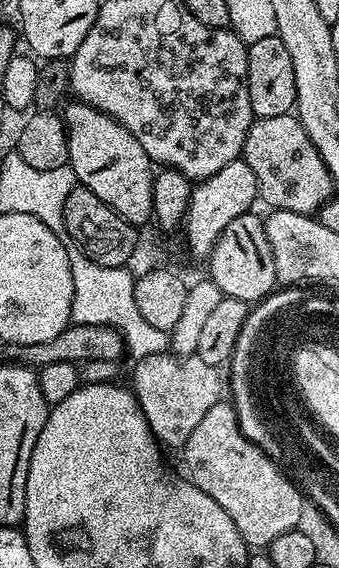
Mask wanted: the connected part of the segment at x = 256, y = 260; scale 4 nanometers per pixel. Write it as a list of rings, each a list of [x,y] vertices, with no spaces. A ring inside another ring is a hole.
[[[249,210],[238,218],[234,218],[234,222],[230,222],[230,226],[226,226],[226,230],[222,230],[218,240],[214,242],[211,254],[206,257],[207,279],[212,280],[213,284],[218,286],[223,297],[242,298],[242,302],[246,302],[249,306],[264,300],[278,284],[274,270],[274,254],[270,254],[270,242],[266,238],[264,221],[259,215],[256,217],[254,213],[255,211]]]

